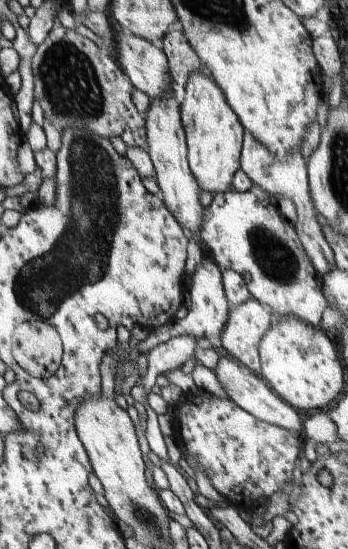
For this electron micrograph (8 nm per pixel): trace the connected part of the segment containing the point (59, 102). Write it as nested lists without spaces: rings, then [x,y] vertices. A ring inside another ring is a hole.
[[[58,20],[49,31],[47,38],[37,47],[32,58],[32,72],[34,76],[34,95],[39,98],[45,119],[49,119],[60,134],[71,127],[83,127],[92,130],[102,137],[111,138],[113,135],[121,137],[127,146],[148,147],[144,115],[133,104],[132,84],[117,64],[115,58],[99,48],[93,41],[83,37],[77,31],[72,31],[61,25]]]

